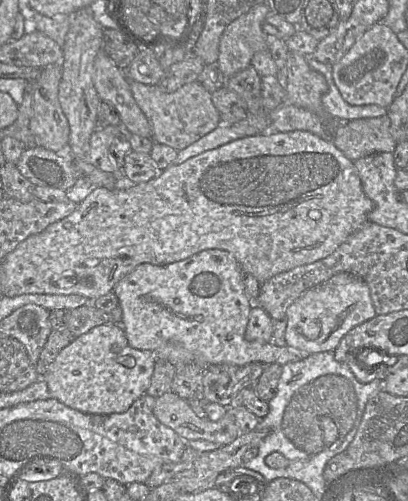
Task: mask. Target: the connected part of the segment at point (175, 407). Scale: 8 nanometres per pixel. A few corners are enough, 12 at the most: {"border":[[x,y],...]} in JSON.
{"border":[[171,391],[152,412],[183,440],[224,446],[241,434],[230,409],[201,419]]}

